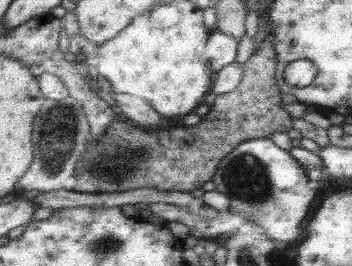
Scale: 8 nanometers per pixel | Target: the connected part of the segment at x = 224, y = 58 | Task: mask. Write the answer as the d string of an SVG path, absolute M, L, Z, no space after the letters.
M211 30L204 50L210 69L215 72L222 69L222 66L235 62L238 43L239 40L235 37Z

